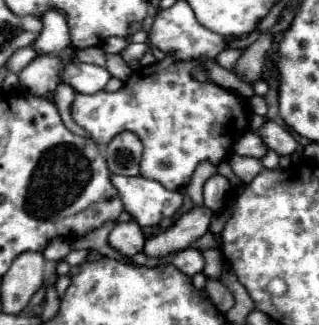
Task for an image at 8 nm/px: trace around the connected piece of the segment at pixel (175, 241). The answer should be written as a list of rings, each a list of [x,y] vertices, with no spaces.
[[[205,205],[185,211],[169,229],[159,231],[145,239],[143,253],[153,259],[175,255],[183,249],[189,249],[193,241],[203,237],[209,231],[213,211]]]

